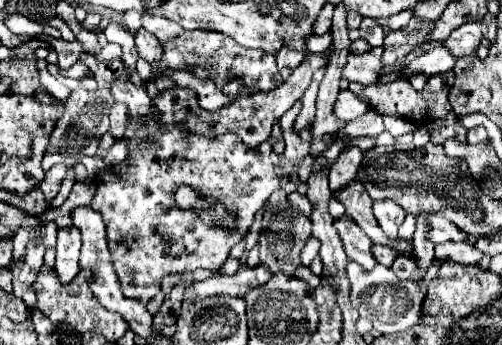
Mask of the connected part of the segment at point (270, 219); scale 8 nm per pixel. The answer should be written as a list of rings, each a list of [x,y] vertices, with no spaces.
[[[271,208],[263,214],[263,232],[259,238],[259,248],[261,248],[261,264],[269,272],[283,272],[287,276],[295,276],[295,270],[301,266],[301,250],[303,244],[311,236],[311,220],[305,218],[303,214],[293,214],[291,210],[283,208]]]

